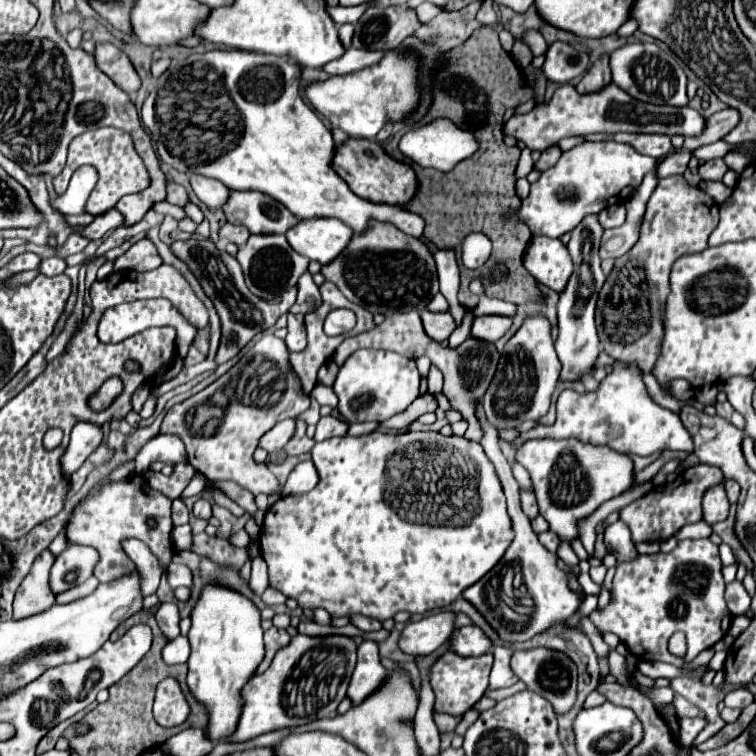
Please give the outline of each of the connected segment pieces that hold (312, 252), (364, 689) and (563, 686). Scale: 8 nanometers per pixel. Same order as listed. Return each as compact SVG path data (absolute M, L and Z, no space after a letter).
M301 219L285 237L297 253L325 265L347 247L353 231L339 219Z
M363 641L357 651L357 667L351 677L347 697L353 705L363 703L389 677L389 671L379 663L379 649L375 641Z
M543 647L529 649L529 651L517 651L511 657L511 669L527 685L529 691L545 697L553 705L557 715L569 713L571 707L575 705L575 699L577 699L577 667L573 665L573 661L569 661L567 655L561 655L559 651L551 651L551 649L543 649Z

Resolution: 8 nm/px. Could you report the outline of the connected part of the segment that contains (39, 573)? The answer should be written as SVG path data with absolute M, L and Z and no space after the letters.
M43 551L35 559L29 575L23 579L23 583L17 589L13 603L13 619L23 619L41 613L55 603L55 595L49 591L47 585L51 565L53 565L53 555L49 551Z

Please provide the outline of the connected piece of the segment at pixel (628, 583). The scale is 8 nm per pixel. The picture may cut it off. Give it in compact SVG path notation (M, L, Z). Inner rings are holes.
M685 539L679 541L671 553L637 555L631 561L617 563L617 571L613 579L615 601L609 603L603 611L593 611L589 619L595 623L599 631L615 633L637 659L663 661L677 667L677 657L671 655L667 649L667 641L675 631L683 631L687 635L685 661L693 661L701 651L711 649L717 641L721 641L727 635L733 615L725 605L723 591L725 591L725 581L721 575L721 559L717 545L713 545L709 539Z

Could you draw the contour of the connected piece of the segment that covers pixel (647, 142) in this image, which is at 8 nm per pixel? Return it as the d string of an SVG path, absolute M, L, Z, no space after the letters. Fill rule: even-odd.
M616 133L611 135L609 139L619 143L629 143L633 145L639 153L643 155L651 155L651 157L659 157L663 153L667 153L672 147L671 137L662 134L644 134L644 133ZM659 148L665 148L663 151L657 151Z

